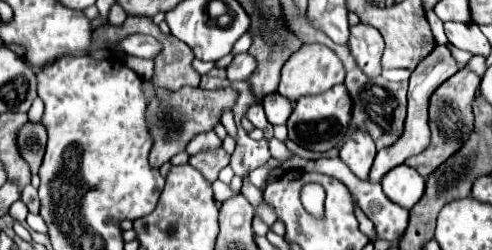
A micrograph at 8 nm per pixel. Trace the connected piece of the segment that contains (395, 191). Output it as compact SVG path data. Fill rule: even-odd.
M405 164L389 170L381 184L385 196L403 208L413 208L425 192L425 178Z

